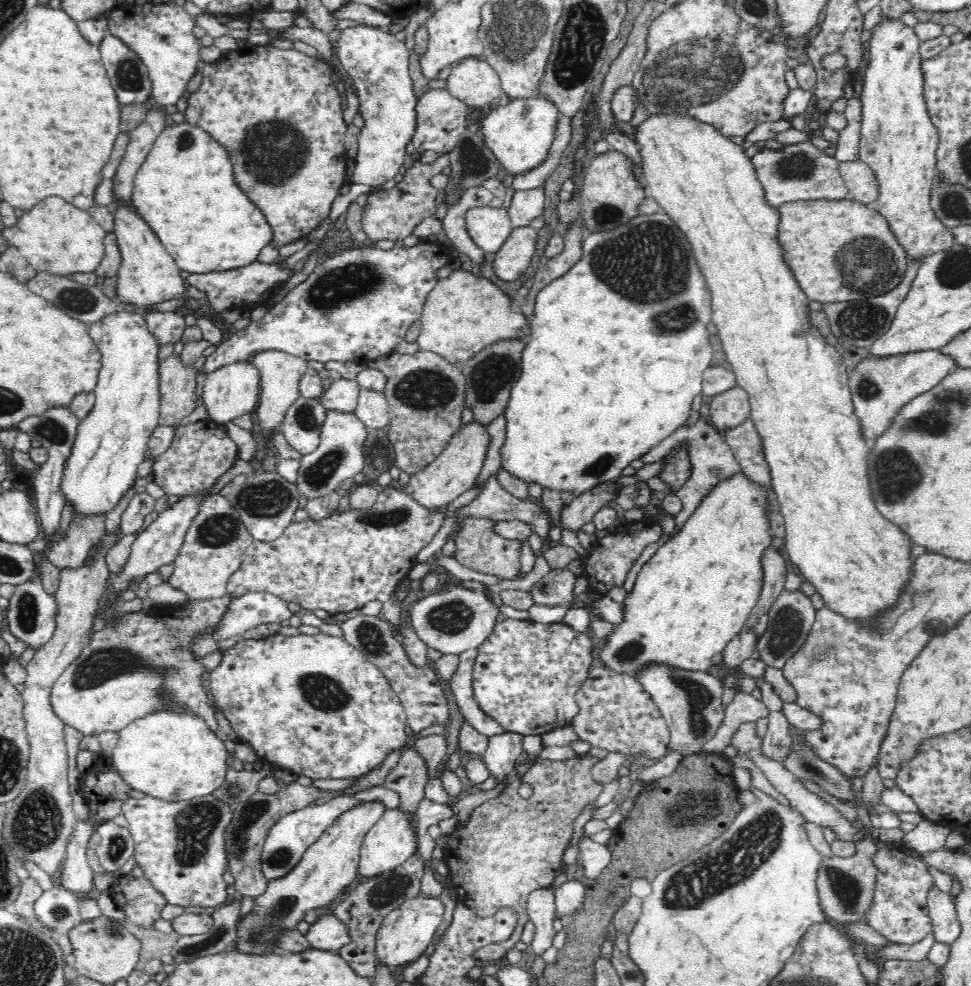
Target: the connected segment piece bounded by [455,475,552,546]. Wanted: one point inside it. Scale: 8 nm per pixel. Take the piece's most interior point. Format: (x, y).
(494, 501)

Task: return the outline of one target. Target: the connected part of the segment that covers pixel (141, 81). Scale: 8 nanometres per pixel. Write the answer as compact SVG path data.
M108 34L99 44L99 52L120 106L144 104L150 98L151 82L136 54Z

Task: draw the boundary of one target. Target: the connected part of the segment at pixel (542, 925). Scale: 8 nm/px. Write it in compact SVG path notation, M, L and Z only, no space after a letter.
M536 888L528 894L523 914L528 916L536 928L534 940L529 945L531 956L540 956L553 946L553 938L557 934L553 927L555 912L554 894L551 888Z

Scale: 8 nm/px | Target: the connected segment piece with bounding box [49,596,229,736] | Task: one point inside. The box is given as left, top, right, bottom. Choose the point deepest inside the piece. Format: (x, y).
(113, 681)

